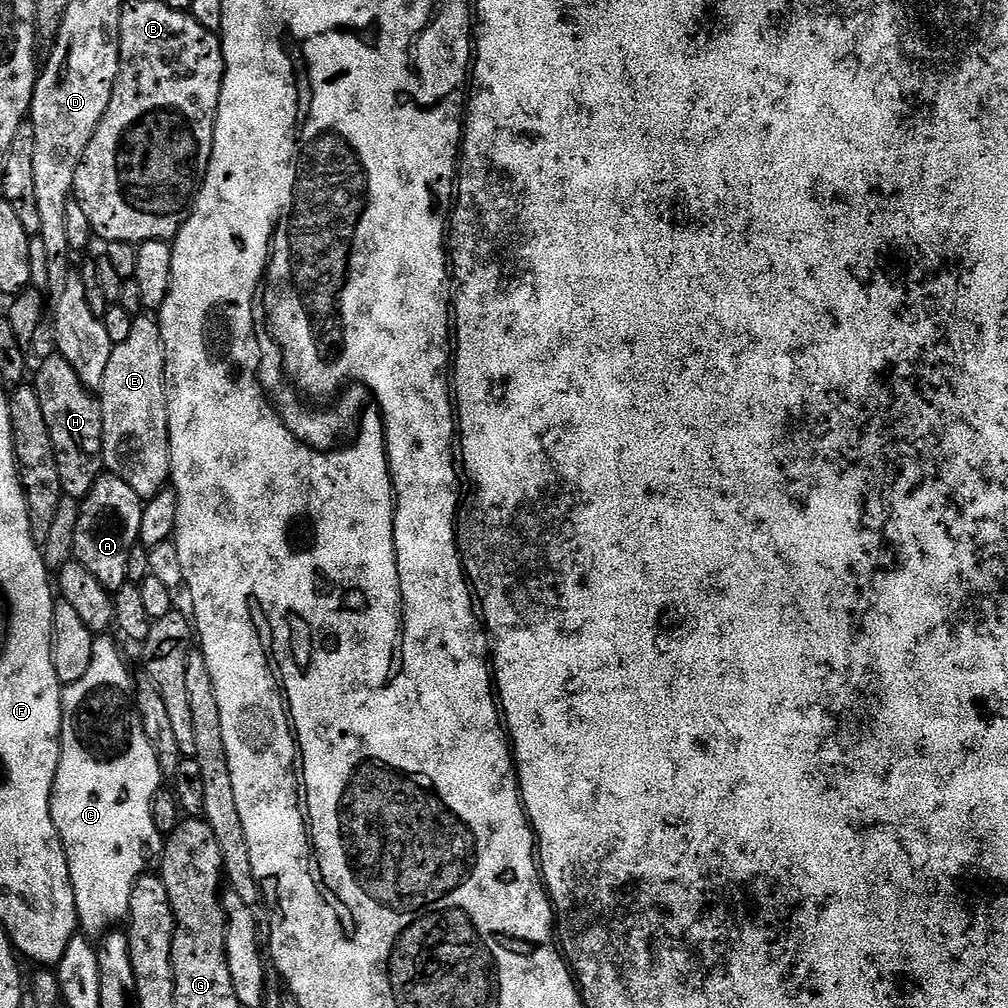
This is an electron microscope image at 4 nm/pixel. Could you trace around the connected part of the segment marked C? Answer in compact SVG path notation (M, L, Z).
M100 634L94 639L94 650L90 658L90 670L82 674L78 682L67 685L62 692L62 726L60 727L60 761L52 787L52 821L60 835L60 841L64 843L66 858L70 866L70 882L74 886L74 902L76 903L76 919L79 927L85 933L100 932L107 933L115 929L119 922L127 921L130 910L130 894L134 890L134 882L139 876L149 871L148 863L155 861L162 852L162 837L160 831L154 826L152 817L152 799L162 788L162 777L158 758L154 758L154 746L146 738L146 734L140 725L140 715L136 713L136 702L134 699L134 679L128 673L128 664L120 653L120 648L111 640L111 635Z

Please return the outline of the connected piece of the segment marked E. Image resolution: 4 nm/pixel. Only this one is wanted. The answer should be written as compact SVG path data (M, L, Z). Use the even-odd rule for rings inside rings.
M140 314L132 321L132 329L126 342L115 345L110 354L110 363L106 365L106 374L102 374L102 386L98 390L98 399L100 401L100 413L102 414L102 442L104 443L104 468L109 473L118 478L122 478L122 482L126 482L126 486L130 486L130 490L134 490L134 494L138 494L140 499L148 501L154 498L154 494L158 494L169 483L172 475L172 455L170 454L170 434L168 433L168 399L166 398L166 382L164 381L164 347L162 346L162 334L160 333L159 323L155 319L152 320L148 314Z

